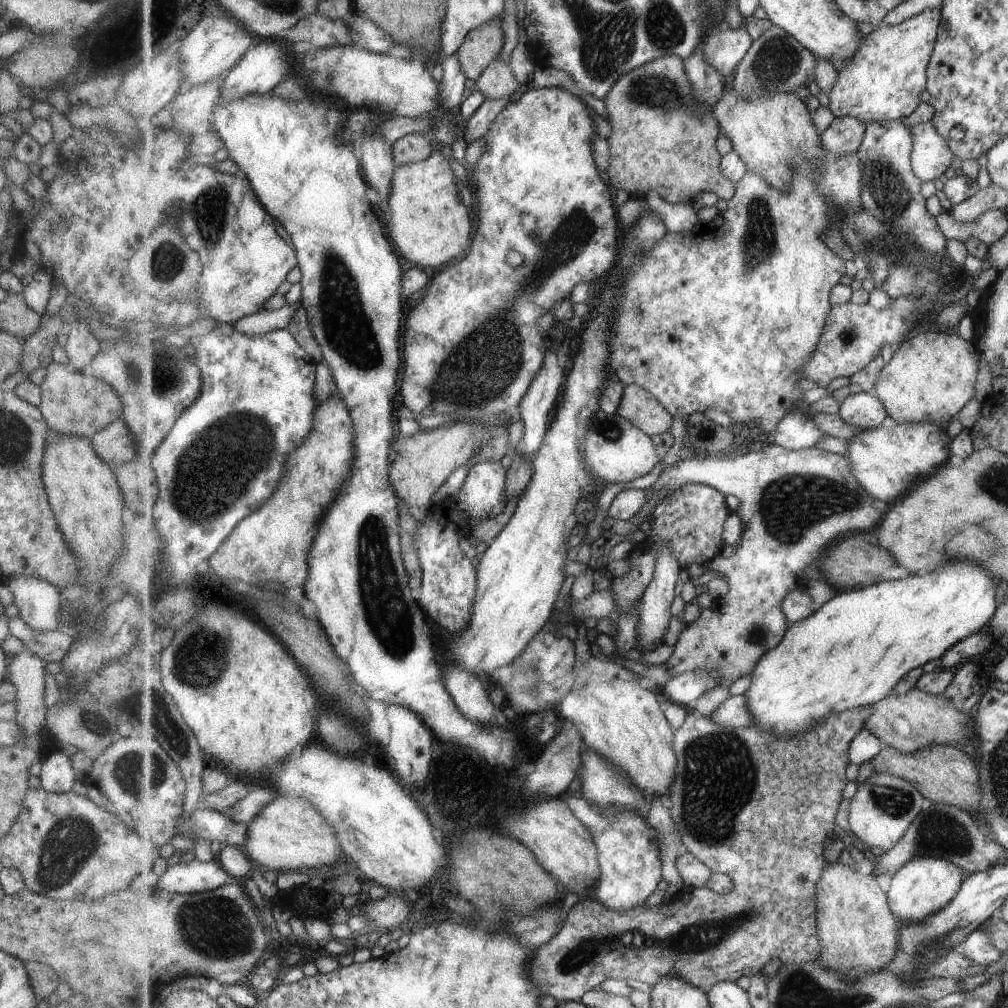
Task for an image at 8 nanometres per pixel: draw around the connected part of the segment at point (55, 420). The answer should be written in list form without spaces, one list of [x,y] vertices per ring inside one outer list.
[[[50,362],[40,386],[40,401],[36,406],[49,432],[89,438],[110,422],[119,418],[122,402],[117,393],[97,377],[84,375],[69,364]]]

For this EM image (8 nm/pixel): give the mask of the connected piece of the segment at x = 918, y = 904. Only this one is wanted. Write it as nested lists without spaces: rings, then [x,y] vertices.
[[[917,857],[911,859],[892,878],[888,890],[891,910],[903,925],[922,923],[929,915],[943,910],[962,889],[967,872],[944,858]]]

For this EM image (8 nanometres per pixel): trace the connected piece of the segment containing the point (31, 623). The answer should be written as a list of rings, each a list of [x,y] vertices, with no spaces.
[[[14,576],[7,582],[18,617],[35,633],[59,629],[58,590],[34,577]]]

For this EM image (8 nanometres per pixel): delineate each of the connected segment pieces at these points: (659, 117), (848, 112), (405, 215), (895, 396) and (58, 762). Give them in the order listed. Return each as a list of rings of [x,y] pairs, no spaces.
[[[680,56],[661,57],[633,69],[615,83],[604,101],[612,126],[609,144],[613,160],[609,176],[613,186],[623,188],[630,198],[644,198],[645,192],[655,190],[671,204],[690,203],[701,192],[713,192],[727,202],[735,196],[736,184],[722,173],[723,157],[717,150],[719,121],[713,109],[698,102]]]
[[[937,7],[924,10],[921,14],[912,16],[897,26],[887,26],[884,22],[878,25],[871,34],[864,36],[863,42],[852,61],[842,71],[837,71],[835,84],[827,90],[828,107],[837,117],[852,116],[862,120],[865,124],[872,122],[888,123],[889,121],[900,121],[902,118],[907,118],[921,104],[919,94],[926,92],[928,69],[941,24],[942,10]]]
[[[439,148],[426,161],[398,166],[394,172],[392,193],[387,201],[389,211],[383,214],[385,224],[388,226],[389,237],[397,245],[396,249],[422,269],[447,266],[459,258],[464,259],[471,250],[474,239],[473,218],[469,208],[461,202],[461,188],[457,184],[457,178],[449,164],[449,154]]]
[[[919,331],[894,349],[892,358],[880,372],[879,382],[874,386],[873,393],[886,406],[888,416],[898,423],[929,422],[946,426],[956,419],[971,398],[976,397],[981,360],[982,352],[975,342],[961,338],[954,331]]]
[[[56,751],[41,759],[37,778],[41,789],[57,794],[70,790],[75,782],[73,775],[69,757],[61,751]]]

